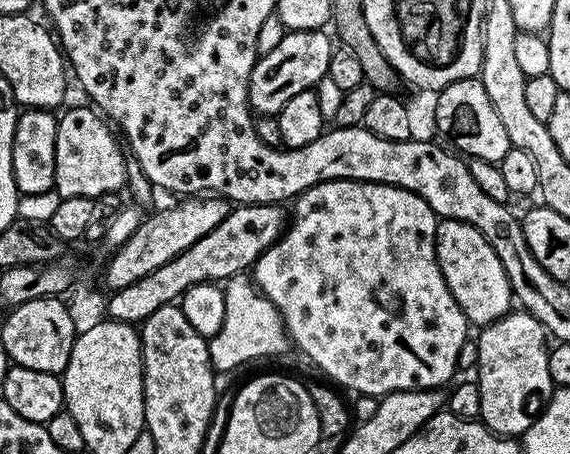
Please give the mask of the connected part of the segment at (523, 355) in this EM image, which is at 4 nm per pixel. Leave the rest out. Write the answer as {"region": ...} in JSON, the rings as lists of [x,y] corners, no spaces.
{"region":[[[512,311],[505,317],[498,317],[490,325],[482,326],[480,333],[483,334],[477,337],[479,346],[477,384],[481,399],[478,420],[501,437],[522,438],[532,420],[543,412],[553,392],[551,376],[549,375],[549,359],[547,358],[549,334],[541,322],[533,314],[526,311]]]}

